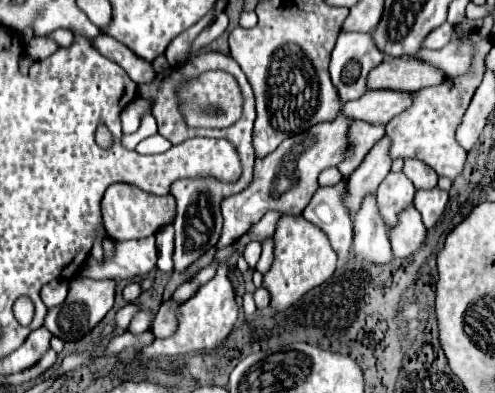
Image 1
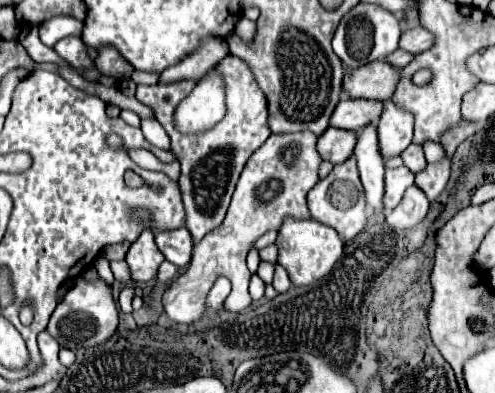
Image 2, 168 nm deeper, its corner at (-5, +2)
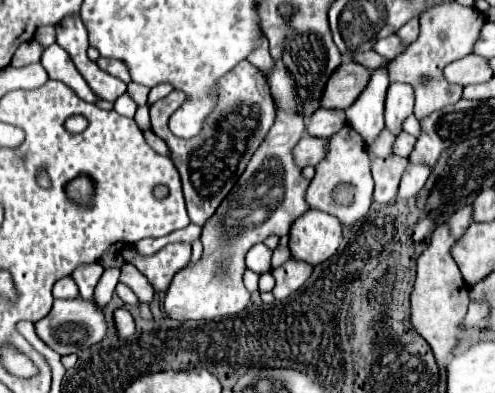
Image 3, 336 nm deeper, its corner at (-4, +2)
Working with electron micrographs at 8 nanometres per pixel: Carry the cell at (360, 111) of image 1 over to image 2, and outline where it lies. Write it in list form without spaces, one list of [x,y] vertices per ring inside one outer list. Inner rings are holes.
[[[343,96],[331,116],[331,126],[359,132],[367,124],[377,124],[381,114],[383,114],[383,102],[379,100],[361,100]]]

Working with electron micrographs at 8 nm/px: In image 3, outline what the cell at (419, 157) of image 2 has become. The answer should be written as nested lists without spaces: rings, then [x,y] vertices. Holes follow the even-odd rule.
[[[402,130],[400,134],[396,134],[396,140],[392,144],[392,152],[398,154],[398,156],[402,156],[402,158],[408,158],[410,152],[412,152],[412,148],[414,148],[414,140],[416,140],[414,136],[410,136],[410,134],[406,134]]]

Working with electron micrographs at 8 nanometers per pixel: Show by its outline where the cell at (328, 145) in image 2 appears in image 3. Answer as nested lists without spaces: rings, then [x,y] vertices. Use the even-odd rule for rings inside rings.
[[[302,136],[302,140],[292,150],[292,158],[298,168],[316,166],[324,154],[326,154],[326,138],[316,136]]]

